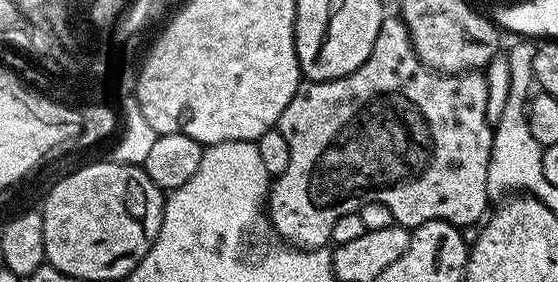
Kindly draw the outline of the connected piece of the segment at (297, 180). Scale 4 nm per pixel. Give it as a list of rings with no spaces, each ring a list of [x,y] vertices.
[[[383,17],[380,24],[380,33],[376,35],[376,44],[372,44],[372,52],[356,72],[352,72],[343,78],[328,80],[327,82],[303,81],[298,87],[296,96],[288,100],[288,108],[280,116],[277,130],[288,140],[288,172],[284,172],[279,178],[273,179],[270,193],[268,195],[268,222],[274,225],[274,230],[279,234],[283,243],[295,248],[316,250],[325,247],[332,236],[332,224],[340,220],[340,216],[357,212],[362,209],[365,202],[379,202],[392,212],[395,223],[399,226],[413,228],[423,226],[432,220],[450,222],[453,226],[467,228],[483,221],[487,213],[488,195],[488,160],[492,156],[492,140],[494,139],[494,128],[492,118],[486,113],[490,110],[490,86],[486,83],[486,74],[482,72],[471,72],[468,74],[437,74],[435,70],[429,70],[416,56],[413,46],[410,44],[410,35],[406,32],[406,25],[402,23],[401,17]]]

